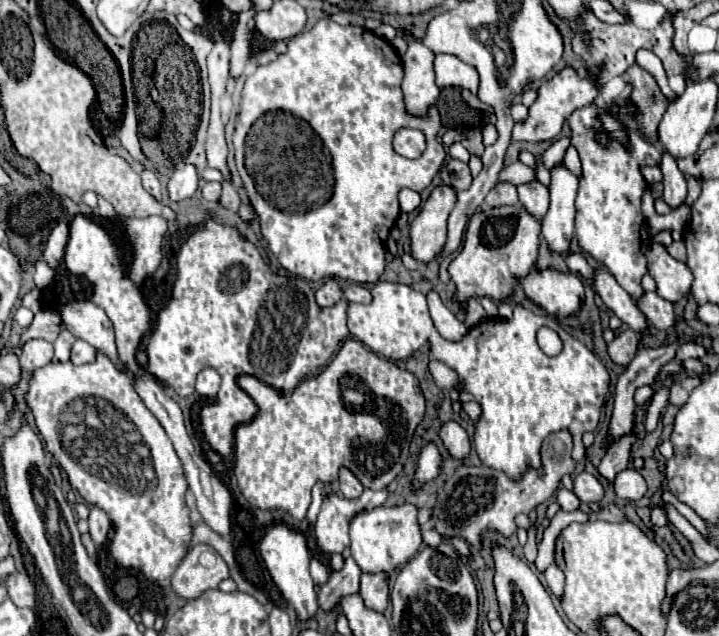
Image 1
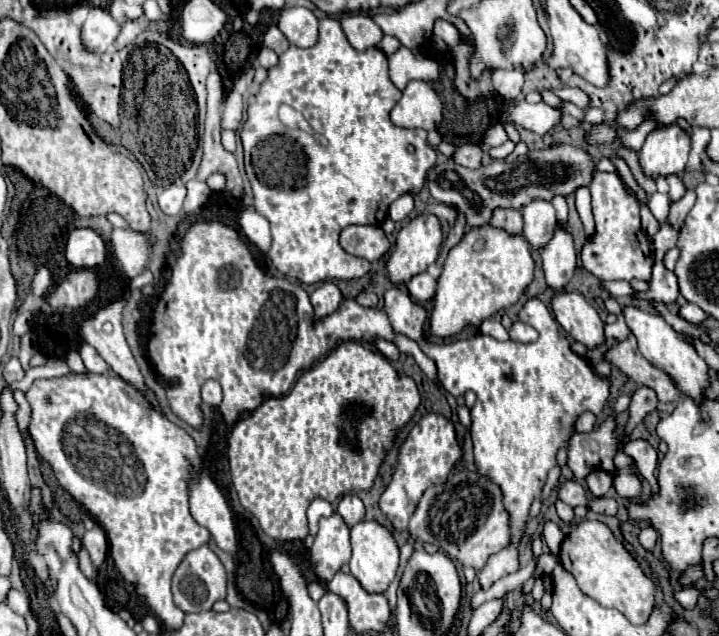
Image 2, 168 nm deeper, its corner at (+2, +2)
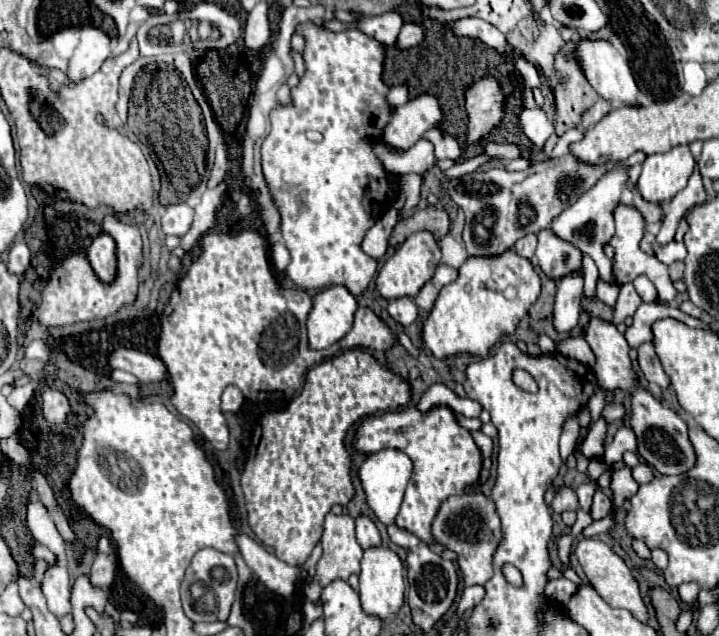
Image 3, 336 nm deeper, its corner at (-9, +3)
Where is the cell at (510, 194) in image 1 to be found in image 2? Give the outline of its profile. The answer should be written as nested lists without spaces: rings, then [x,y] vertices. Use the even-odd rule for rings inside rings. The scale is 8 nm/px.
[[[498,206],[498,208],[494,208],[490,222],[492,222],[492,226],[500,226],[500,228],[512,232],[512,234],[520,234],[522,226],[524,226],[520,210],[516,210],[512,206],[508,206],[508,208]]]

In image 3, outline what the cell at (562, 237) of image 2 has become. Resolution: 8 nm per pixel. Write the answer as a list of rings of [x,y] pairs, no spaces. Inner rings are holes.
[[[573,273],[563,281],[557,281],[557,297],[553,309],[553,327],[557,333],[569,333],[579,323],[583,297],[583,277]]]

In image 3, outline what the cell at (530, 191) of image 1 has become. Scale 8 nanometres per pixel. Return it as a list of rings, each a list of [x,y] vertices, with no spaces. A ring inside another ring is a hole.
[[[551,229],[539,233],[537,265],[551,279],[559,281],[571,273],[583,273],[583,253],[559,237],[551,237]]]

